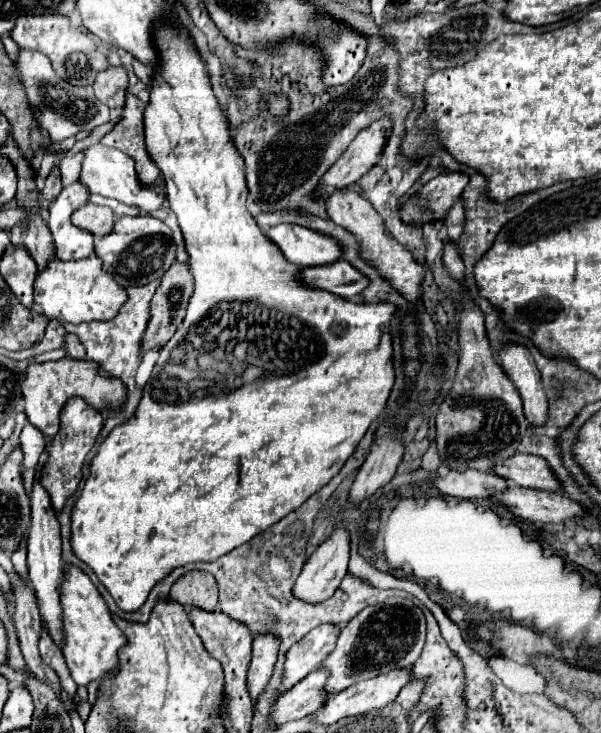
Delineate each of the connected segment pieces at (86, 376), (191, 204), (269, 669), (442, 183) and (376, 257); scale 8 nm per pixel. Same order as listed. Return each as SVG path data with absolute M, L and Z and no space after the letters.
M62 358L56 362L44 362L44 364L30 364L26 372L26 380L22 384L22 394L26 400L24 412L28 420L48 434L50 438L56 436L60 428L60 412L64 404L70 398L82 398L90 408L98 412L108 412L108 408L120 410L120 404L124 404L124 396L128 394L128 388L120 384L120 380L98 374L98 364L92 364L90 360L74 360L74 358Z
M156 24L156 26L154 26L154 32L156 32L156 48L158 48L158 52L160 52L160 68L154 70L154 80L152 80L152 84L150 84L150 88L152 88L152 90L150 90L150 104L148 104L146 110L144 110L144 116L146 116L146 118L144 118L146 146L148 146L148 152L150 152L154 164L156 164L156 166L160 168L160 172L162 172L162 178L164 178L164 182L166 182L166 194L168 194L170 210L172 210L172 212L176 214L176 218L178 218L178 224L180 224L180 230L182 230L182 236L184 236L184 246L186 246L186 250L188 250L188 254L190 254L190 268L192 268L192 276L194 276L194 294L192 294L192 298L190 298L190 304L188 304L184 322L180 324L180 328L176 330L176 334L172 336L172 340L168 340L168 344L164 344L164 348L162 348L162 352L160 352L160 358L158 358L158 362L156 362L156 366L154 366L154 370L152 370L152 376L150 376L150 380L148 380L146 386L144 386L144 396L142 396L142 400L140 400L140 406L138 406L138 410L136 410L136 416L134 416L132 420L128 420L126 424L116 426L116 428L108 434L108 438L100 444L98 454L96 454L96 456L92 458L92 462L90 462L90 476L86 478L84 490L82 490L82 494L80 494L80 498L76 500L74 510L72 510L72 550L74 550L74 554L80 556L80 560L86 562L86 564L96 572L98 580L106 586L106 590L112 594L112 598L116 600L116 604L118 604L122 610L126 610L126 612L138 610L138 608L144 604L144 600L146 600L148 592L152 590L152 586L154 586L158 580L162 580L164 576L168 576L170 570L174 570L174 568L178 568L178 566L184 566L184 564L188 564L188 562L214 562L214 560L218 560L220 556L224 556L224 554L228 554L230 550L234 550L236 546L240 546L240 544L252 540L256 534L264 532L266 528L270 528L272 524L276 524L278 520L282 520L284 516L288 516L292 510L300 508L300 504L304 504L312 494L316 494L322 486L326 486L326 484L340 472L340 468L344 466L344 462L354 454L354 450L356 450L358 442L362 440L362 436L366 434L368 426L370 426L370 424L372 424L372 422L386 410L386 402L388 402L388 398L390 398L390 390L392 390L394 380L396 380L396 374L394 374L392 336L390 336L388 328L390 328L390 322L394 320L394 314L396 314L398 308L396 308L394 304L388 304L388 302L378 302L378 304L350 302L350 300L344 300L344 298L340 298L340 296L334 296L332 292L324 292L324 290L320 290L320 288L308 288L308 286L304 286L304 282L300 280L300 268L296 268L296 264L288 264L288 260L284 260L284 256L280 256L280 250L276 248L276 244L272 244L272 242L268 240L268 236L264 236L264 232L262 232L260 226L256 224L256 218L250 214L250 210L248 210L248 206L246 206L248 188L246 188L246 178L244 178L244 160L242 160L242 156L240 156L240 154L236 152L236 148L234 148L232 136L230 136L228 126L226 126L226 122L224 122L224 118L222 118L222 112L220 112L220 108L218 108L218 100L216 100L216 96L214 96L214 92L212 92L210 76L208 76L208 72L204 70L204 62L200 60L200 54L198 54L198 50L196 50L196 46L194 46L194 40L190 38L188 30L186 30L182 24Z
M256 634L252 646L252 660L248 666L248 694L252 702L266 690L266 684L274 672L274 664L278 660L280 638L276 634Z
M462 172L438 174L426 186L422 186L422 190L412 200L404 204L402 220L416 224L424 224L432 218L442 220L466 186L468 186L468 174Z
M336 190L330 196L326 196L326 212L332 222L348 228L356 234L356 238L362 242L362 256L380 270L380 274L410 302L416 302L420 298L420 284L424 278L424 266L418 264L408 250L404 250L390 234L386 234L382 218L376 214L372 204L362 198L358 192L352 190Z

